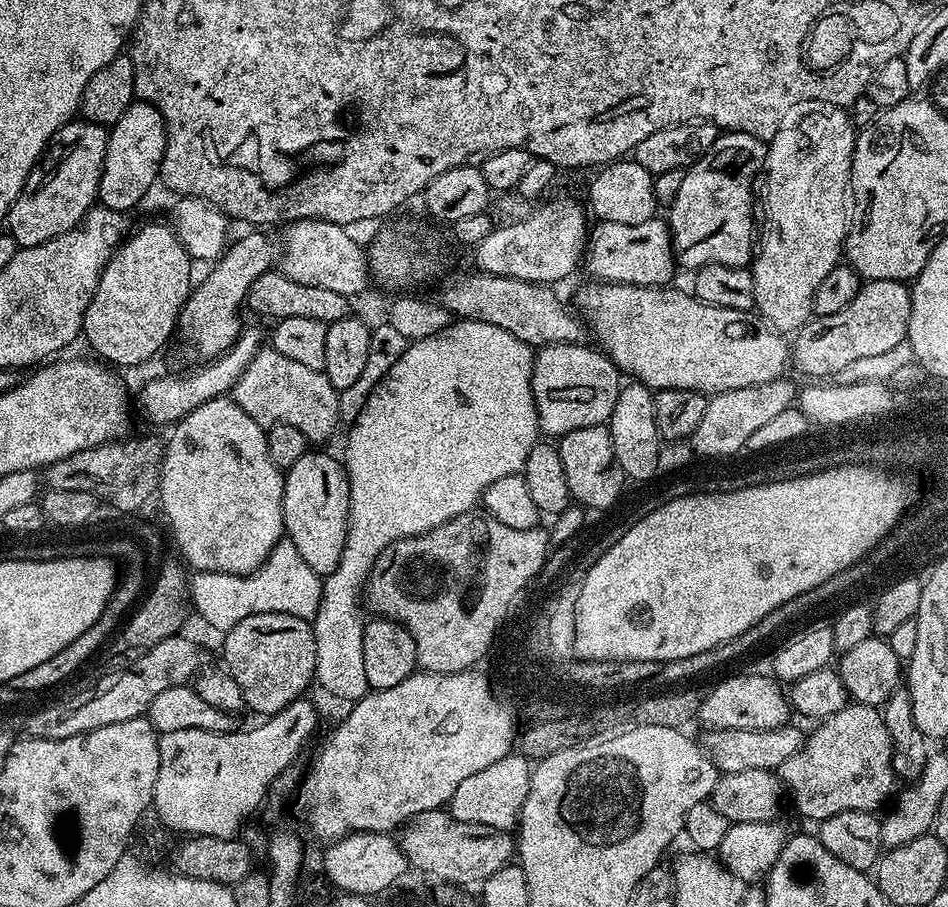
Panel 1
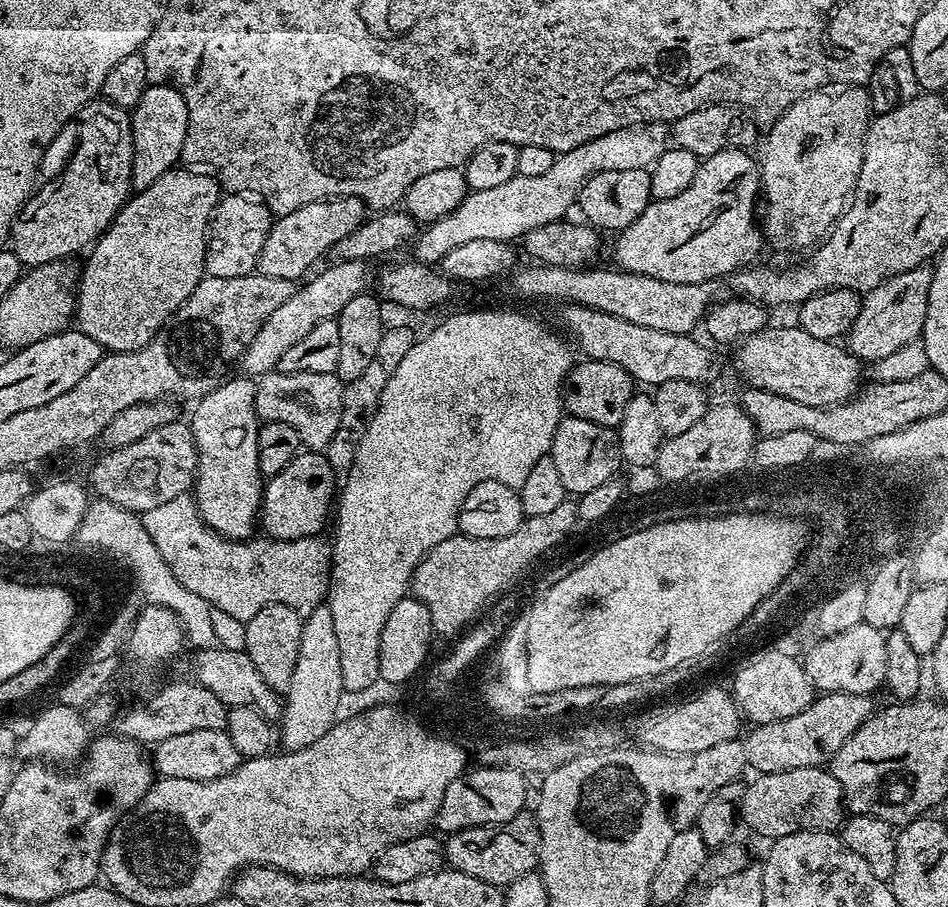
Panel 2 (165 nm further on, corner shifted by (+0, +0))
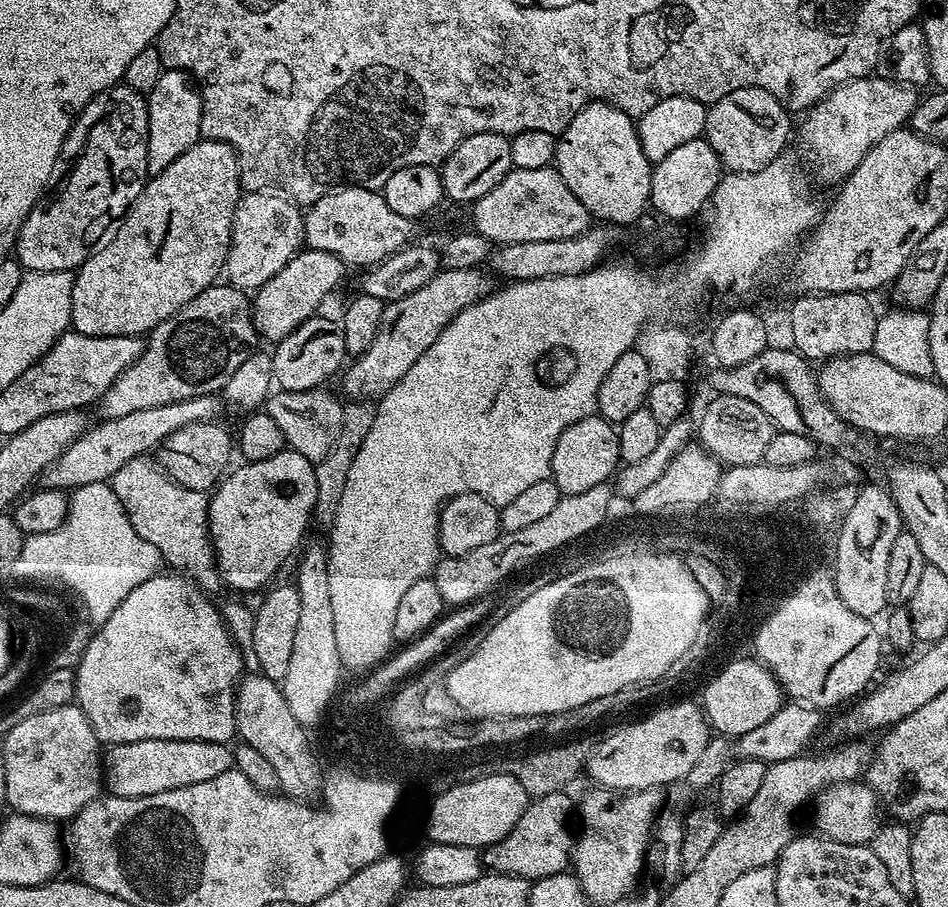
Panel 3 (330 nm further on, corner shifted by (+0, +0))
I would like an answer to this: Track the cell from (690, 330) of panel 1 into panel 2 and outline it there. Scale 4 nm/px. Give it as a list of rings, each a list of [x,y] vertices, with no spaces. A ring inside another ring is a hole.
[[[769,326],[741,340],[735,352],[736,368],[748,379],[751,387],[794,398],[794,402],[802,402],[806,406],[830,408],[833,404],[842,404],[852,399],[862,384],[861,361],[847,347],[830,340],[813,338],[799,326]]]

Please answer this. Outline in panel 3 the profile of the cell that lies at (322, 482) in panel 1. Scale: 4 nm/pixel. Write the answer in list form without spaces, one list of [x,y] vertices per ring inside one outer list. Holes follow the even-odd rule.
[[[291,450],[262,462],[241,465],[241,468],[233,467],[211,493],[208,533],[216,551],[221,581],[236,592],[259,593],[291,558],[292,551],[294,556],[305,543],[308,523],[313,523],[316,511],[318,478],[316,464]]]

